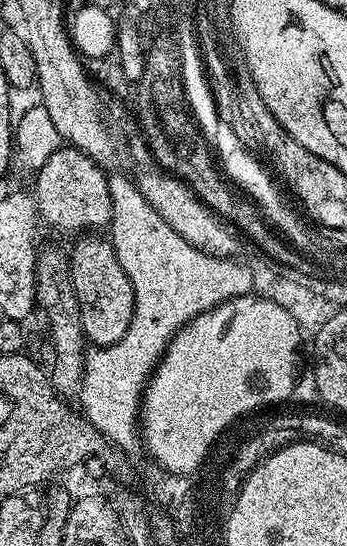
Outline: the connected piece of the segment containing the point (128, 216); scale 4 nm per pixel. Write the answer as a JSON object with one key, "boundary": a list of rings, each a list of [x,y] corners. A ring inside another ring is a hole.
{"boundary":[[[112,173],[108,175],[108,188],[110,189],[110,201],[112,202],[112,221],[110,224],[110,242],[114,253],[118,257],[118,261],[122,265],[122,269],[126,269],[126,277],[130,277],[132,288],[134,289],[134,313],[130,325],[126,329],[126,333],[122,333],[122,337],[114,345],[109,347],[98,347],[89,350],[84,357],[84,376],[81,381],[81,389],[78,394],[79,410],[90,425],[94,425],[94,429],[98,429],[98,433],[102,433],[108,438],[108,442],[113,447],[125,452],[140,451],[142,447],[142,432],[138,426],[140,421],[140,413],[142,410],[142,400],[144,397],[144,388],[148,385],[148,378],[152,376],[152,372],[156,370],[156,364],[160,362],[160,358],[164,356],[164,350],[168,348],[168,342],[184,328],[185,323],[190,322],[194,317],[198,317],[202,313],[206,313],[211,307],[217,307],[219,303],[224,303],[227,299],[236,299],[239,295],[249,294],[253,290],[252,287],[252,271],[244,263],[235,263],[237,260],[232,257],[221,257],[219,255],[207,255],[202,249],[198,249],[194,245],[190,245],[190,241],[186,241],[178,234],[170,225],[166,225],[166,221],[162,221],[162,217],[158,217],[158,213],[146,201],[146,197],[142,197],[139,186],[135,182],[132,183],[127,179],[127,174]]]}

